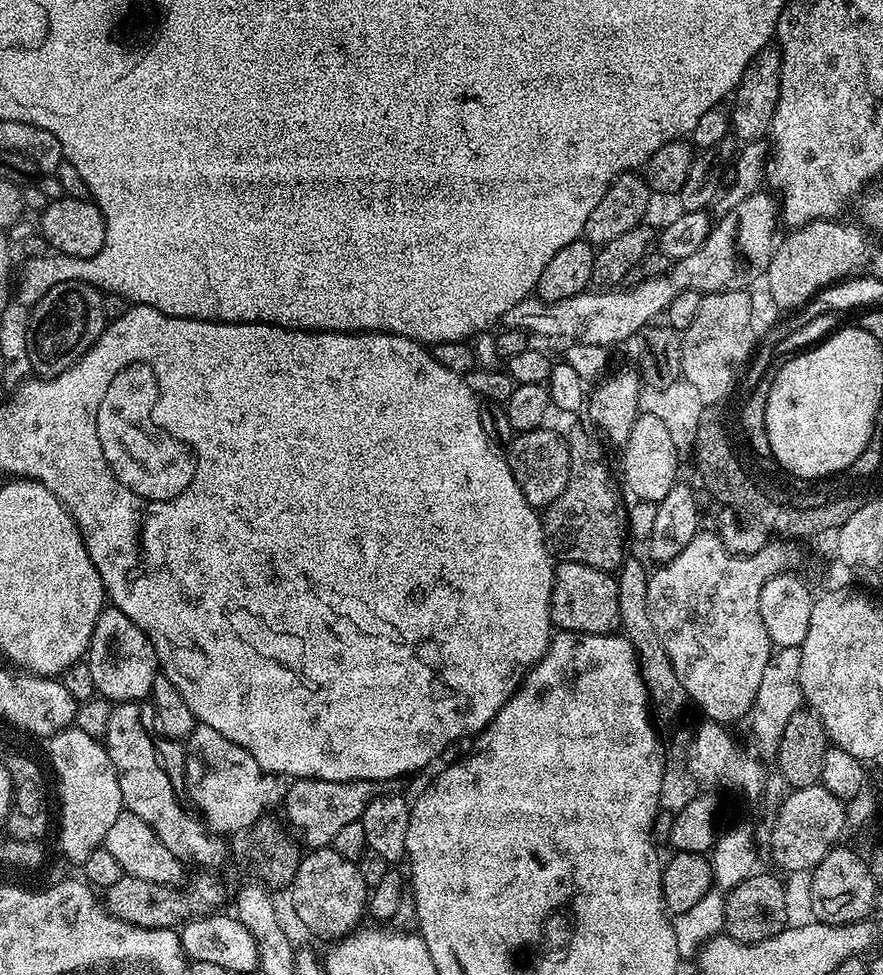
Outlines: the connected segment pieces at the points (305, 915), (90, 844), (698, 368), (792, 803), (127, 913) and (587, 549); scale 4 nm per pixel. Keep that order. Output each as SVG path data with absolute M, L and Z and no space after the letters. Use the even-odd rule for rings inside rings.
M329 846L326 848L313 848L307 854L301 855L300 865L294 874L290 885L292 891L292 904L296 907L296 916L316 936L325 936L328 942L335 942L343 937L352 935L361 927L368 910L369 887L360 873L359 863L350 858L342 858L336 849Z
M75 726L64 728L61 732L54 733L46 745L48 756L52 759L52 768L56 771L56 780L60 783L60 852L70 863L82 866L86 858L90 858L90 854L94 854L94 850L103 845L118 814L125 811L122 790L118 786L118 774L107 747L86 734L86 730Z
M744 290L710 292L701 295L698 314L694 322L690 322L690 326L682 333L682 376L694 386L699 396L707 400L716 400L717 397L725 396L727 392L737 387L736 375L739 374L740 367L744 363L743 368L753 359L754 345L758 340L750 328L750 308L750 298Z
M820 783L805 788L793 788L787 793L789 796L780 804L776 812L776 821L772 824L772 860L784 872L804 872L816 868L822 858L832 848L837 847L840 835L846 829L846 804L845 801L834 798L830 790L826 790Z
M208 870L196 875L200 876L194 877L192 881L189 879L181 888L170 884L146 882L146 878L124 876L119 882L114 882L114 886L107 888L102 900L113 916L139 928L176 928L181 923L180 916L195 918L223 909L220 907L224 904L224 884L216 877L219 875Z
M578 426L567 433L570 478L566 489L542 514L544 545L561 561L570 560L613 573L623 563L622 524L616 516L618 502L609 468L602 460L601 439L593 429ZM596 436L597 438L596 438ZM557 552L557 553L556 553Z

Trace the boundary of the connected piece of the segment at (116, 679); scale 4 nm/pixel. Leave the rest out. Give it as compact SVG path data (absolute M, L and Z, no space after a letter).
M111 606L98 614L94 634L88 643L86 663L90 666L97 693L109 702L143 701L151 693L154 678L158 675L156 651L146 634L138 630L122 610Z

